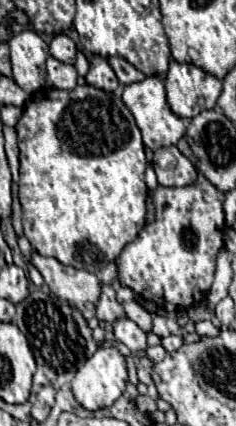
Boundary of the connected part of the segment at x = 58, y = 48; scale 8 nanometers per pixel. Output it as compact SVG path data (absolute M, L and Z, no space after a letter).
M57 34L57 36L53 38L53 42L51 42L49 48L51 48L51 54L53 54L57 60L61 60L61 62L65 62L65 64L73 64L73 62L75 62L77 46L75 46L75 42L73 42L69 36Z

